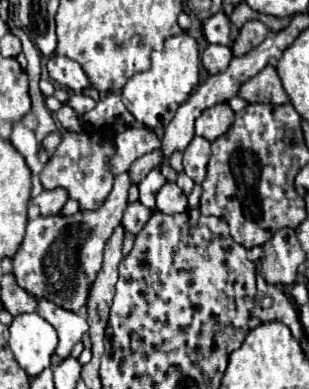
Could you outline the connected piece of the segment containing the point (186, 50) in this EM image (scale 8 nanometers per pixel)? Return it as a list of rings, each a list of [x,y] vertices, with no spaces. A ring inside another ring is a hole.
[[[181,32],[165,40],[161,52],[151,54],[151,68],[131,76],[123,88],[123,104],[135,116],[137,122],[143,122],[147,128],[167,126],[177,108],[189,98],[191,90],[199,84],[199,49],[193,36]]]

